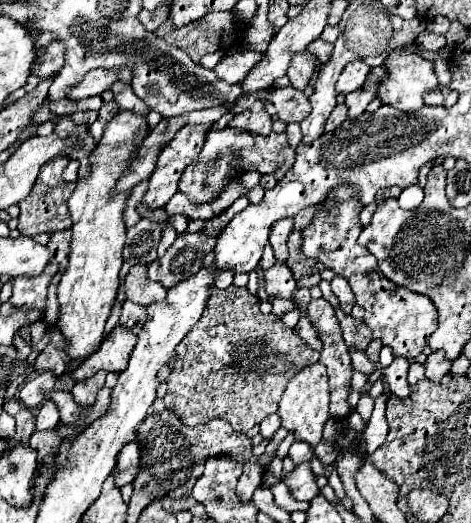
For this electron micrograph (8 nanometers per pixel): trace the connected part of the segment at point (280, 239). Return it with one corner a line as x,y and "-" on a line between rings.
281,218
277,220
277,224
273,224
271,234
269,234
269,244
275,252
275,258
285,262
287,256
287,236
293,230
293,218

